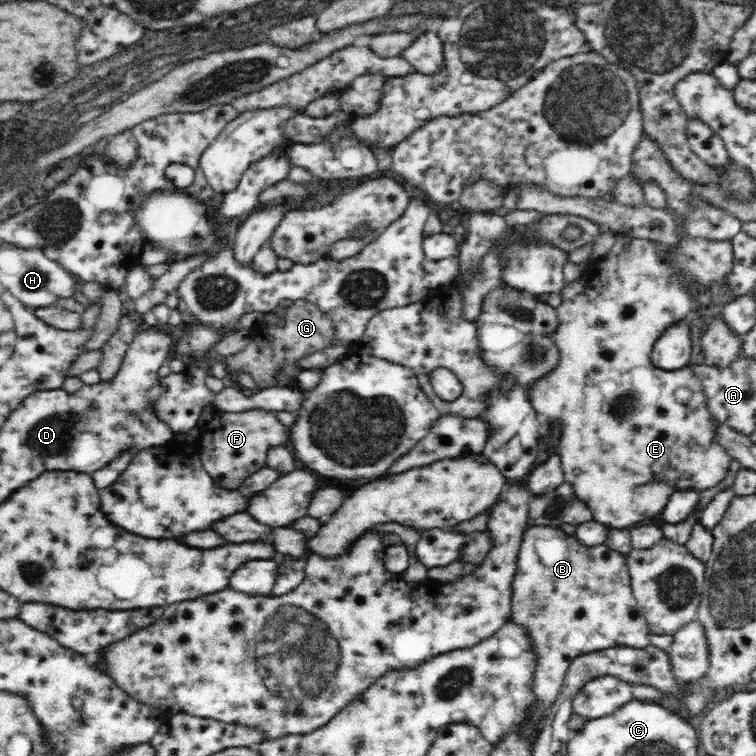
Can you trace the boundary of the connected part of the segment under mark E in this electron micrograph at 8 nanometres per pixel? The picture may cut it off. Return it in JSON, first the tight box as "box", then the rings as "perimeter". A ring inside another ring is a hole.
{"box":[525,234,731,530],"perimeter":[[[617,234],[616,242],[612,249],[603,257],[594,262],[594,270],[591,270],[598,276],[598,280],[606,282],[604,290],[574,290],[574,281],[566,282],[560,292],[562,298],[561,304],[556,307],[558,330],[554,334],[549,334],[553,346],[557,348],[557,361],[555,365],[541,377],[536,377],[525,390],[525,396],[529,400],[530,406],[536,409],[536,412],[547,420],[553,421],[553,426],[560,428],[560,438],[558,438],[558,456],[561,459],[561,467],[564,470],[565,483],[568,483],[573,490],[573,496],[585,504],[585,507],[592,512],[593,520],[598,523],[607,525],[612,529],[629,530],[636,524],[642,524],[645,520],[650,520],[656,515],[661,514],[665,505],[670,499],[670,495],[684,488],[692,488],[697,491],[706,490],[718,486],[726,478],[730,471],[731,457],[725,452],[725,449],[715,440],[714,428],[719,422],[710,415],[710,409],[706,405],[706,395],[700,379],[694,375],[692,367],[686,368],[680,374],[667,372],[654,366],[650,354],[654,343],[663,335],[668,327],[674,326],[688,318],[692,310],[692,302],[688,294],[684,292],[682,280],[676,274],[676,268],[662,264],[656,246],[648,240],[629,237],[624,234]],[[684,388],[692,394],[690,404],[680,404],[676,398],[676,392]]]}

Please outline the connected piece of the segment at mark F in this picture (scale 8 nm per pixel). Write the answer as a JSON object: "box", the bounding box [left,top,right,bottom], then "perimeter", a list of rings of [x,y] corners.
{"box":[200,408,289,488],"perimeter":[[[254,408],[244,412],[220,412],[210,431],[200,431],[201,465],[216,485],[238,488],[250,474],[267,466],[270,448],[286,445],[289,438],[289,428],[274,416],[272,410]]]}

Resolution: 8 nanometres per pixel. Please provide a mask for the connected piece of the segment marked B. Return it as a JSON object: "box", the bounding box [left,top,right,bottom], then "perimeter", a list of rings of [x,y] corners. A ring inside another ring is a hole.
{"box":[509,527,651,736],"perimeter":[[[528,527],[523,536],[523,542],[520,543],[519,556],[516,564],[518,564],[518,572],[516,572],[515,582],[513,584],[513,586],[515,586],[515,590],[514,596],[512,596],[511,615],[509,616],[509,620],[523,626],[526,629],[527,635],[531,638],[533,651],[537,656],[537,665],[535,666],[535,671],[533,672],[532,682],[530,685],[533,695],[535,696],[535,707],[533,708],[533,711],[529,712],[530,716],[528,716],[528,720],[526,720],[526,726],[523,727],[525,728],[525,732],[531,732],[533,736],[536,736],[536,734],[541,733],[546,713],[550,710],[551,704],[555,702],[558,692],[560,692],[565,672],[568,672],[568,666],[570,662],[572,662],[573,657],[580,656],[581,653],[592,652],[596,649],[614,648],[616,646],[642,649],[645,646],[650,645],[651,632],[649,631],[648,623],[644,618],[640,605],[637,603],[637,600],[633,595],[629,570],[628,567],[625,566],[625,554],[609,547],[607,543],[591,547],[584,546],[583,544],[580,544],[580,541],[578,541],[574,534],[569,535],[565,531],[562,531],[559,527]]]}

